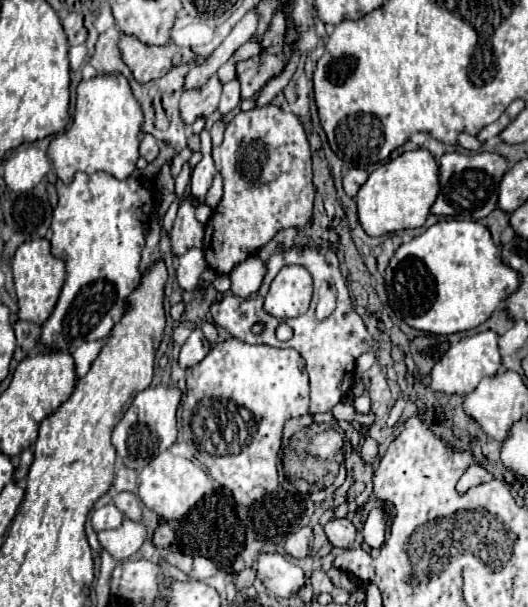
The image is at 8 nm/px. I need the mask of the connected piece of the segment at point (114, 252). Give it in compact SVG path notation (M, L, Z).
M77 172L71 184L63 184L59 180L57 192L59 204L51 220L51 254L65 262L67 278L53 314L43 324L41 344L55 350L75 350L89 340L103 340L121 320L127 298L141 280L139 262L141 250L145 246L145 226L148 223L147 218L152 214L148 212L156 209L156 202L151 190L143 188L137 178L129 176L127 180L117 180L107 172L95 172L91 176L85 172Z

